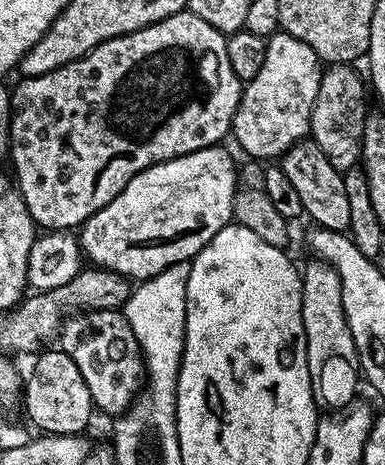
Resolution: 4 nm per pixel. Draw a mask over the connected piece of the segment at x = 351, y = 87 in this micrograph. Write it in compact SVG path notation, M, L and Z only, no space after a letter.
M330 64L323 69L320 88L316 92L316 104L310 117L309 137L328 156L332 168L343 172L359 165L362 160L362 137L368 107L368 86L350 64Z

